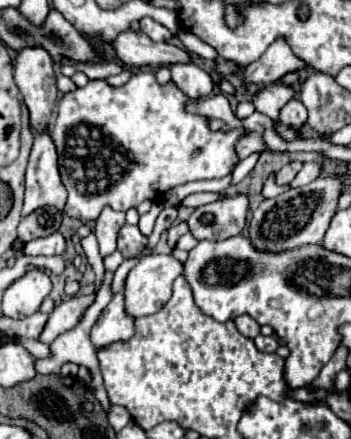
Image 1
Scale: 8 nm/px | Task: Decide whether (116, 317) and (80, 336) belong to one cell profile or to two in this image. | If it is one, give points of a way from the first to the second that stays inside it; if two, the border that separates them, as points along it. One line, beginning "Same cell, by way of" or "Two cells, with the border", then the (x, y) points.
Two cells, with the border (97, 347), (92, 344), (91, 329), (102, 313), (102, 310), (112, 301), (113, 295)

